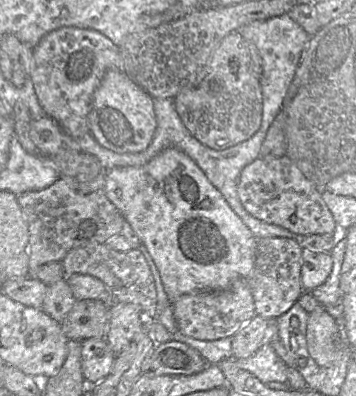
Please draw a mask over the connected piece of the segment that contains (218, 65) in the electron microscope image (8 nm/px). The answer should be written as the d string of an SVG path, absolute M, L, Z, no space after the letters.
M238 32L225 36L214 50L205 68L205 76L197 86L182 89L173 99L175 110L189 133L203 145L224 150L251 138L259 129L262 119L260 79L252 70L248 41Z

